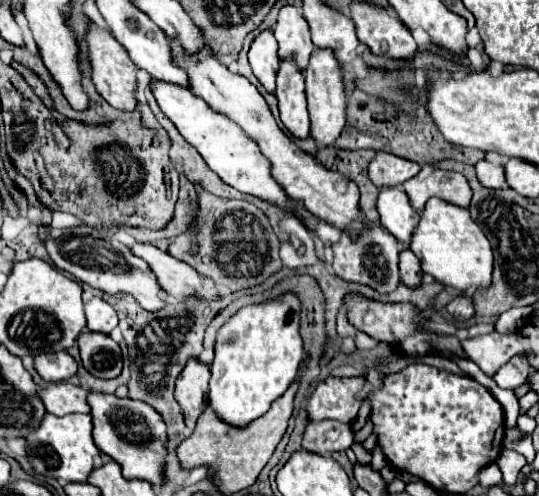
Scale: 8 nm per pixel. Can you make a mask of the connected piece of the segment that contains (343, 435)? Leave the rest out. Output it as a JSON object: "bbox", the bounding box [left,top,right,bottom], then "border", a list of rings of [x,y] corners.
{"bbox":[303,420,353,454],"border":[[[337,420],[309,422],[303,438],[303,448],[317,454],[331,454],[335,450],[347,450],[353,442],[353,430],[349,424]]]}

